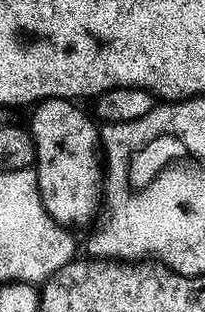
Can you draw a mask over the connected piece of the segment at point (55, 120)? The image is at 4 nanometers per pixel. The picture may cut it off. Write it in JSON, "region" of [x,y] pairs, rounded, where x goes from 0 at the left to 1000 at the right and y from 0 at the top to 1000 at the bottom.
{"region":[[[346,317],[200,321],[171,337],[176,362],[156,372],[146,420],[176,458],[176,519],[166,548],[176,580],[195,599],[195,631],[224,673],[293,718],[429,718],[468,676],[493,676],[498,631],[517,615],[517,526],[498,510],[498,465],[488,458],[488,410],[444,369],[429,372],[385,346],[385,330]]]}

